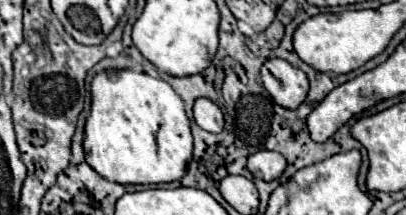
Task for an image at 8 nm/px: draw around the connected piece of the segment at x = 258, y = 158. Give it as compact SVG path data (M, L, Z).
M269 150L255 152L253 156L249 156L249 164L247 164L253 178L261 178L265 182L279 178L285 172L285 166L287 160L279 152L269 152Z

